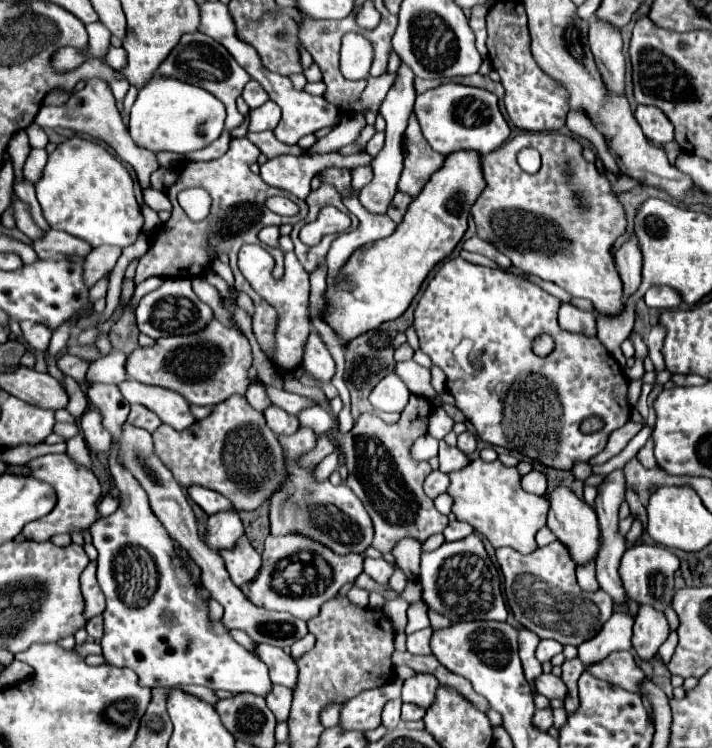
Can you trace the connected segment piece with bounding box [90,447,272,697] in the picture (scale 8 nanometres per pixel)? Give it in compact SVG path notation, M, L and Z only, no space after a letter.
M114 447L108 455L108 471L114 487L118 489L120 507L90 525L92 543L98 551L98 583L106 595L104 609L104 637L100 641L102 655L108 665L132 669L140 683L146 687L178 687L178 685L204 685L214 691L224 689L230 693L256 693L266 697L272 691L272 681L268 677L266 665L242 645L238 645L226 631L222 623L208 621L208 603L198 597L198 591L174 553L172 539L154 517L146 493L142 487L114 457Z

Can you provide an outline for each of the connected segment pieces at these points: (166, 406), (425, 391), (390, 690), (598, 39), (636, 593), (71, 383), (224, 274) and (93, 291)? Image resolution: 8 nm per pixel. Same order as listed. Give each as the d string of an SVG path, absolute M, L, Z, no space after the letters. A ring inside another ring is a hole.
M126 379L118 387L128 403L140 403L140 405L148 407L150 411L154 411L160 417L162 423L166 423L178 431L190 429L196 423L196 417L190 411L190 403L180 393L174 393L172 389L144 385L144 383L138 383L132 379Z
M406 361L406 363L396 363L394 371L402 377L402 381L406 383L406 387L412 393L422 395L426 399L434 399L436 397L436 391L430 385L430 371L426 367L418 365L416 361Z
M394 679L390 683L384 683L382 687L362 691L358 697L350 699L340 713L342 727L358 731L370 731L380 727L382 709L390 699L400 697L400 687L402 679Z
M594 19L588 25L590 49L606 87L616 93L624 93L624 55L620 31Z
M634 545L624 551L620 561L620 579L626 595L638 603L650 603L658 611L664 611L674 597L674 571L680 567L680 559L666 547Z
M64 377L64 387L66 387L68 395L70 395L70 403L68 403L66 411L72 413L76 419L82 417L86 413L86 409L88 409L88 397L86 397L86 393L82 391L82 387L72 377Z
M216 259L216 261L212 263L212 269L214 269L214 271L216 271L216 273L218 273L230 287L234 285L234 277L232 277L232 271L230 271L228 265L224 265L224 263L220 263L220 261Z
M109 276L108 278L102 278L89 290L90 310L93 310L94 302L105 295L108 288L108 281Z

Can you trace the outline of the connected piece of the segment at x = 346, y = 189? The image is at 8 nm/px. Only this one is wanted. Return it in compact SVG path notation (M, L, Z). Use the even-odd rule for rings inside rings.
M328 167L326 171L318 173L322 183L334 185L342 197L358 195L358 189L352 187L352 169L340 169L340 167Z

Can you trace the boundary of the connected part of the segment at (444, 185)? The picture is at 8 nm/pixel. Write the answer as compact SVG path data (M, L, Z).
M472 151L450 153L446 157L442 169L436 171L430 177L430 181L424 185L422 193L418 197L414 197L414 201L410 203L410 209L404 215L404 221L396 227L396 231L390 237L384 237L380 241L364 245L362 249L356 249L350 255L346 265L342 265L342 269L338 271L334 285L330 285L326 289L326 295L324 295L326 307L322 313L322 319L334 329L334 333L338 335L338 339L342 343L350 343L350 339L386 323L386 321L398 319L408 309L410 301L418 293L422 281L432 271L432 267L436 263L440 263L442 259L446 259L454 251L454 247L458 245L462 235L466 233L466 229L468 229L466 219L470 215L470 207L474 205L474 201L478 199L482 189L484 189L484 179L482 179L482 169L480 169L480 155L472 153Z

